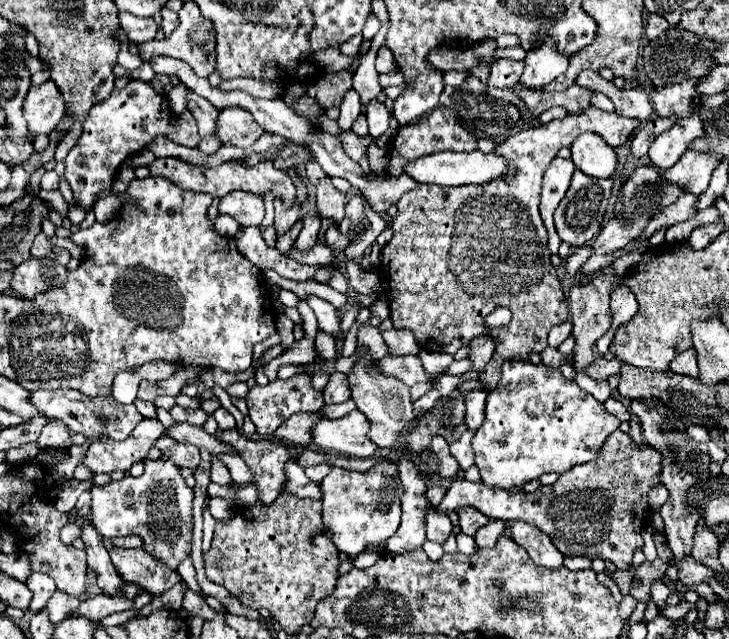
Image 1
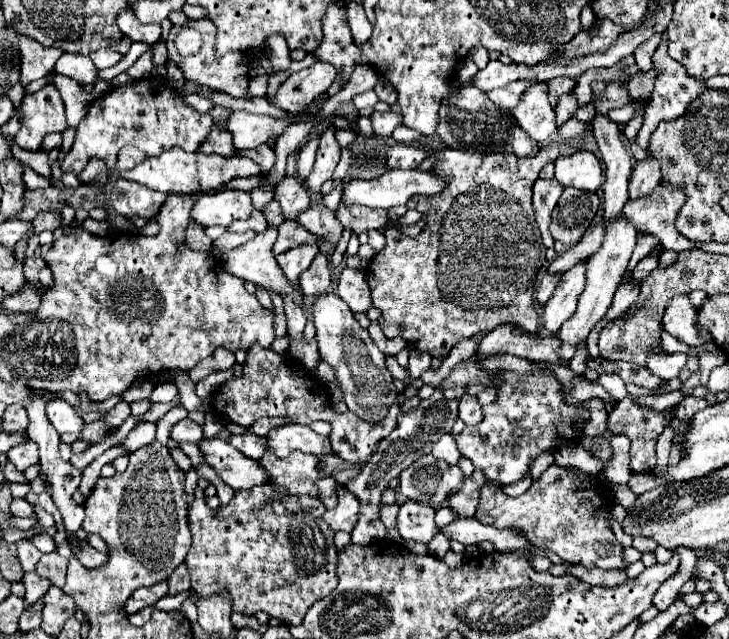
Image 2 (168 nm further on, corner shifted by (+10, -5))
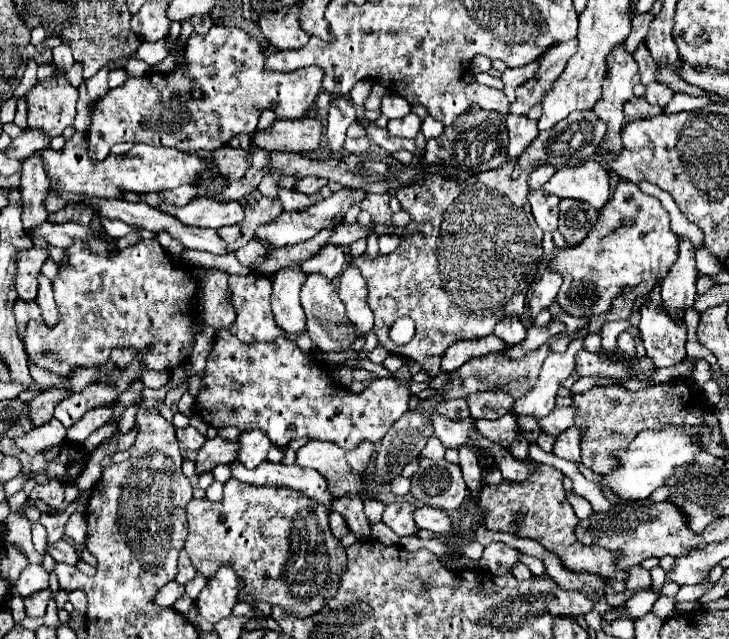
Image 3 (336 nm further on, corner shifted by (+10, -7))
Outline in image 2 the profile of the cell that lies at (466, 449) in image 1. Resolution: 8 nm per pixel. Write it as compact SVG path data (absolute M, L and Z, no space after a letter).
M444 434L432 448L432 456L438 458L438 460L444 460L444 462L450 462L450 464L456 464L458 458L462 454L458 454L458 448L454 446L454 436L452 434Z

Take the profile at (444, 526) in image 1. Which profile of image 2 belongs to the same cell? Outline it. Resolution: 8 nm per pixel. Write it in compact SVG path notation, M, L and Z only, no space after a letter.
M402 502L396 518L396 528L404 540L430 542L438 532L434 524L434 508L422 506L420 502Z

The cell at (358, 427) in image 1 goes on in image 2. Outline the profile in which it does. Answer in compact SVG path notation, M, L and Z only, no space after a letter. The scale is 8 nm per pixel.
M284 424L272 428L266 436L266 450L274 452L278 458L286 458L292 450L304 454L332 454L330 438L318 436L310 426Z

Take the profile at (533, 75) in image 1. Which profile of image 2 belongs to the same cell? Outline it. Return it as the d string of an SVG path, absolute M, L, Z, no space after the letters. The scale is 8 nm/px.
M536 82L522 96L522 102L512 110L520 128L538 144L550 140L556 130L554 110L548 104L548 88L544 82Z

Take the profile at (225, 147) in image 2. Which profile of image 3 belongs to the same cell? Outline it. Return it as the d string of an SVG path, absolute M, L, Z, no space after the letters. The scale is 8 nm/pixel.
M222 146L222 148L214 150L212 156L214 156L218 172L222 172L224 176L228 176L230 180L242 178L244 172L246 172L246 168L248 168L242 150L234 150L230 146Z

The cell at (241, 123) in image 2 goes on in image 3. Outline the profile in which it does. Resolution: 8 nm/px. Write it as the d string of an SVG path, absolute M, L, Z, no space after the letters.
M302 118L302 120L276 120L268 130L258 130L254 134L254 146L276 152L312 152L320 146L322 124L316 118Z

